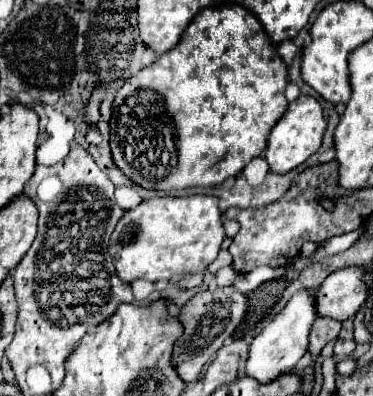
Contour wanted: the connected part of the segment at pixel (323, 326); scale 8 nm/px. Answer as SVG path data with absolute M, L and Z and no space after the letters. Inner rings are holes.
M316 319L314 325L312 325L312 329L310 329L310 335L308 335L308 353L312 357L318 357L320 351L322 351L322 347L328 341L332 341L332 339L338 337L340 327L342 325L336 323L336 321L332 321L332 319Z

